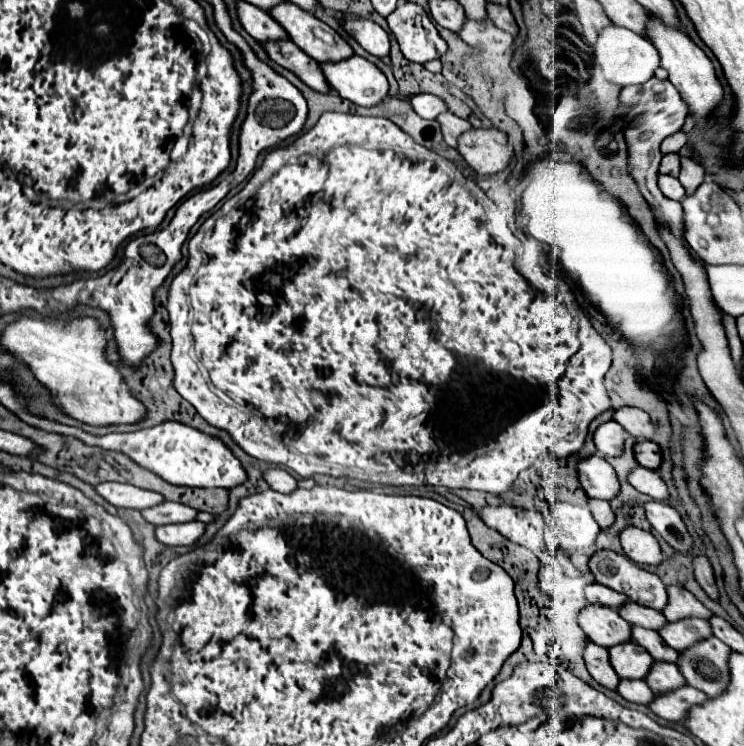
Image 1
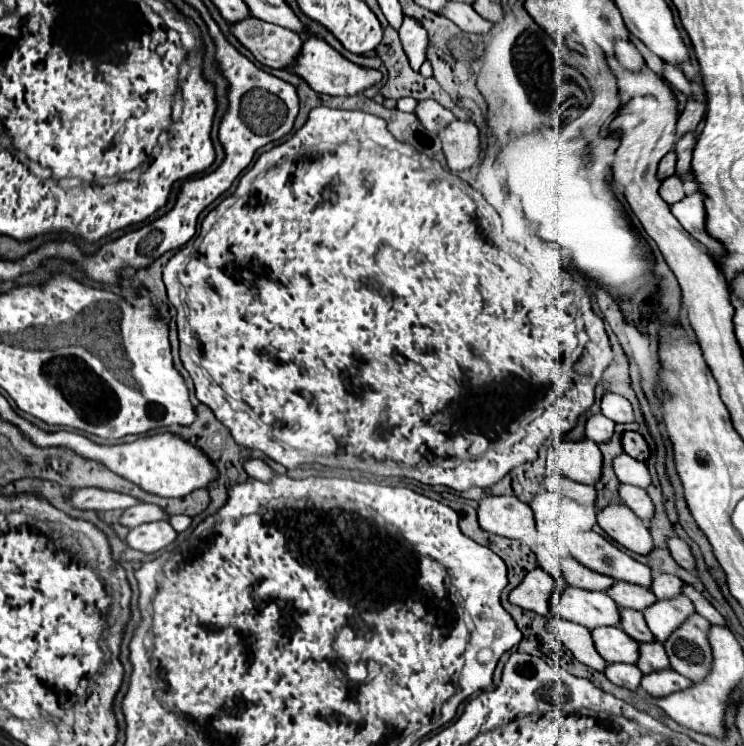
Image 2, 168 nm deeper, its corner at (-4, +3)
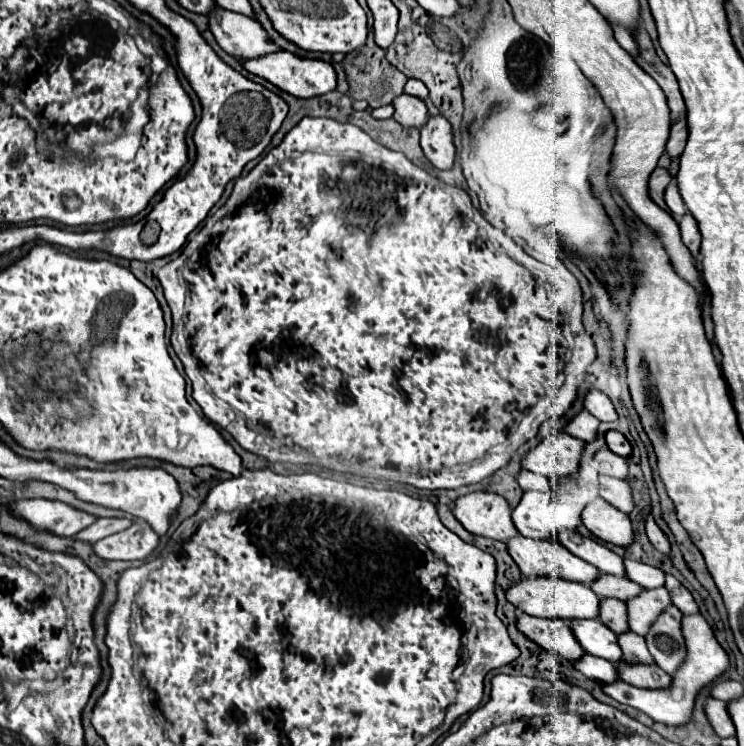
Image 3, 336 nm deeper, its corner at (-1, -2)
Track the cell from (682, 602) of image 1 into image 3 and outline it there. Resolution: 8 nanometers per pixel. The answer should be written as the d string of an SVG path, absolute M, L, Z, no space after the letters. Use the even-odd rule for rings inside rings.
M625 561L625 569L627 569L627 577L645 589L659 589L665 585L665 573L657 567L639 561Z

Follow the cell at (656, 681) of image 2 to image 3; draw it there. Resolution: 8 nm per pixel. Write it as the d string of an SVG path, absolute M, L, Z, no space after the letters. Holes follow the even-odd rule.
M621 661L617 669L621 671L621 681L635 685L635 687L665 689L671 685L671 677L663 669L657 669L657 665L643 665L643 663L629 665L629 663Z

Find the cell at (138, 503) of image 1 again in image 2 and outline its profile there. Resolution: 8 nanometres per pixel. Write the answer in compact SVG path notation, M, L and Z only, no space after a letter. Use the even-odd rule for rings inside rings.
M76 488L66 500L70 500L70 504L78 510L94 510L94 512L106 512L106 510L116 510L116 508L126 510L138 502L132 496L106 492L100 488Z

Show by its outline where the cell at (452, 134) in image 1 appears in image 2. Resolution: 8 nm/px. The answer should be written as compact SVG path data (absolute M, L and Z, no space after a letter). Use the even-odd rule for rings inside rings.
M436 100L418 102L414 114L420 120L420 124L430 132L440 132L440 128L444 128L454 118L454 114L446 108L442 108Z

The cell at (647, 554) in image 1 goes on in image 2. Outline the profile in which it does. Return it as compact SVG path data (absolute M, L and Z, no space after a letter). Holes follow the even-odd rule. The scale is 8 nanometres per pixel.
M610 504L598 510L596 522L620 546L636 554L648 554L652 550L652 536L646 524L628 506Z

